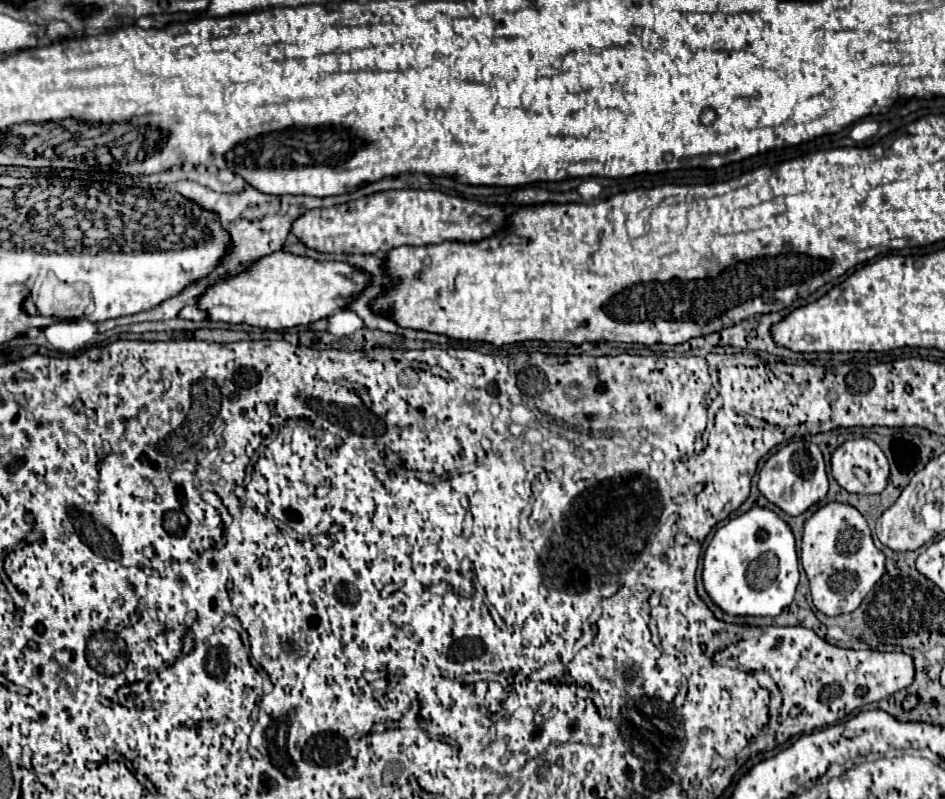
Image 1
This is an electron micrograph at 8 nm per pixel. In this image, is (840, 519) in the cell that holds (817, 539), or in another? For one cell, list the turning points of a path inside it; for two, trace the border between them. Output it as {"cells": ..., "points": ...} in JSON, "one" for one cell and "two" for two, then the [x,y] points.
{"cells":"one","points":[[830,531]]}

